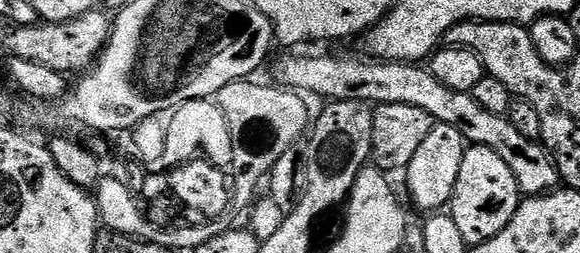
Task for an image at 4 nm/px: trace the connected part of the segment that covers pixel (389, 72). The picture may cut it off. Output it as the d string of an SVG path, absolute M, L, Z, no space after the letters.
M282 56L274 64L273 83L299 94L311 92L314 96L323 96L326 102L363 100L371 106L416 106L416 110L424 110L424 114L437 123L460 130L462 137L471 145L482 144L496 150L496 154L504 158L508 170L516 174L518 191L523 197L540 196L559 187L558 171L549 152L539 141L524 138L524 134L520 134L506 116L484 110L484 106L480 106L469 92L444 86L444 82L432 78L429 67L421 63L362 56Z

